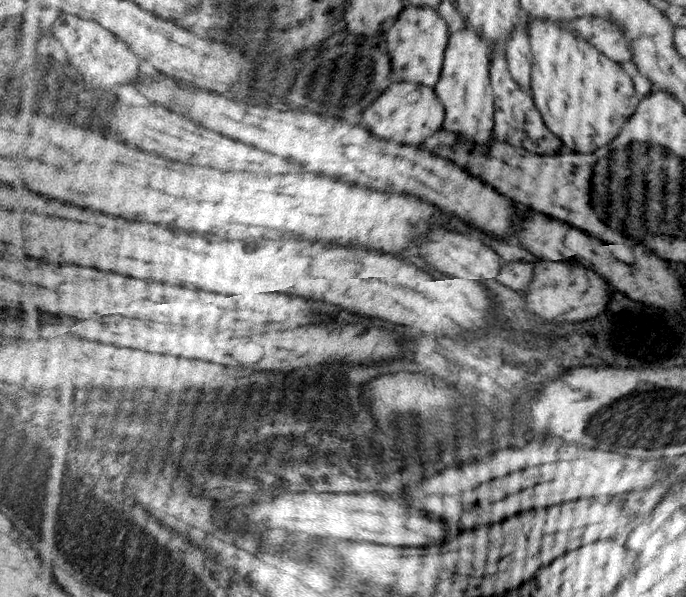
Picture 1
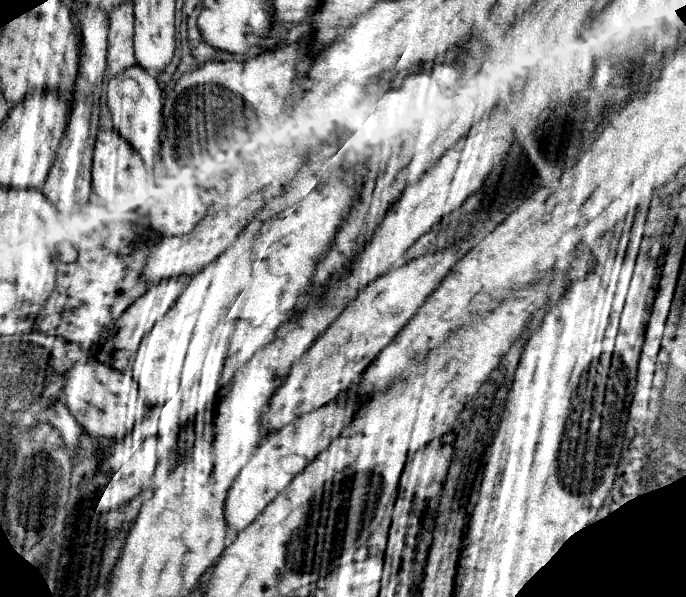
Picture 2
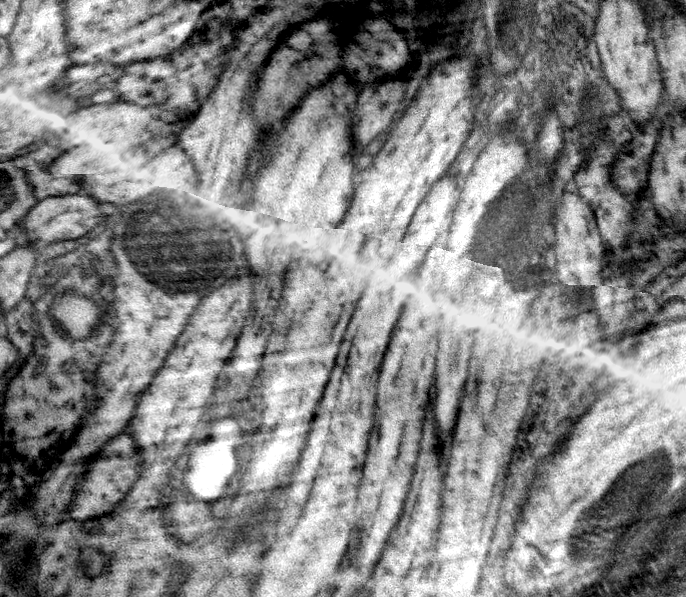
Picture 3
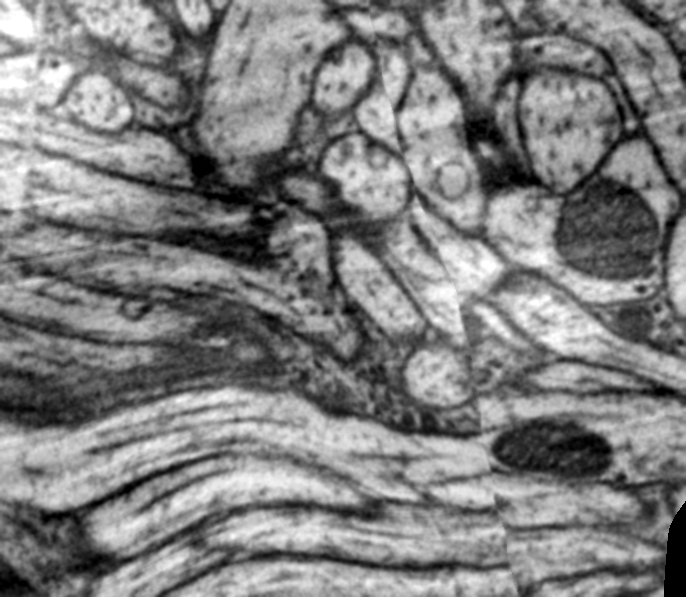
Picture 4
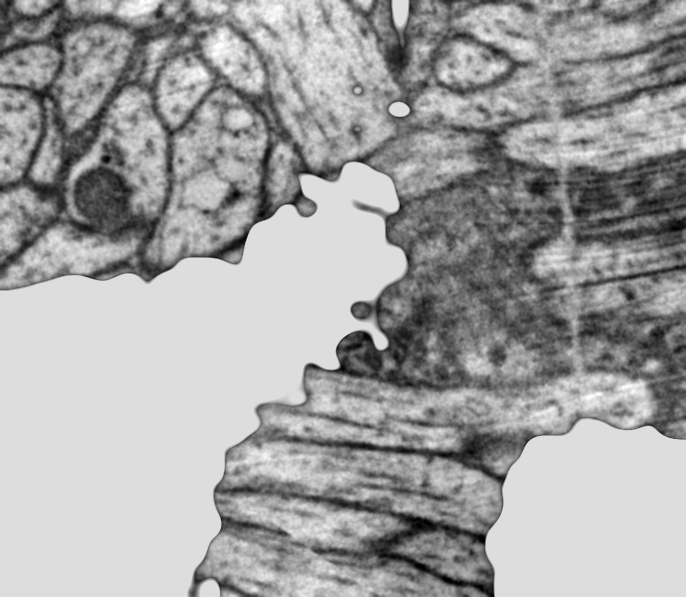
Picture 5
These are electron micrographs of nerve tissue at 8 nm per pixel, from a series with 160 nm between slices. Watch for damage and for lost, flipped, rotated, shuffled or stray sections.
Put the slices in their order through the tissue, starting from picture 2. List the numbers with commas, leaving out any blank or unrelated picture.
2, 3, 1, 4, 5

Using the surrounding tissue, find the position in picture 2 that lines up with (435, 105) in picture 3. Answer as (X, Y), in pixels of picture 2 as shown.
(181, 494)

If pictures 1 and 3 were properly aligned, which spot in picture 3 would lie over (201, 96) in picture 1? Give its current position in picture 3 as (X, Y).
(179, 371)

